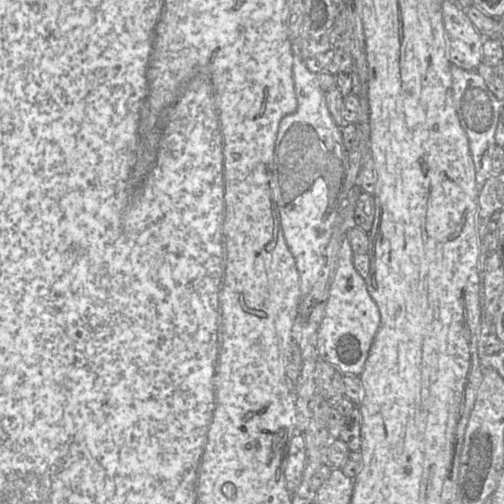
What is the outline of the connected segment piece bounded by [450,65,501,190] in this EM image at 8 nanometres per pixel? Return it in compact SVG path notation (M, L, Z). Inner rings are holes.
M451 65L452 100L461 127L467 135L469 150L472 156L476 182L480 190L485 181L492 176L492 150L498 146L495 132L500 121L501 103L485 84L477 71L468 71Z

